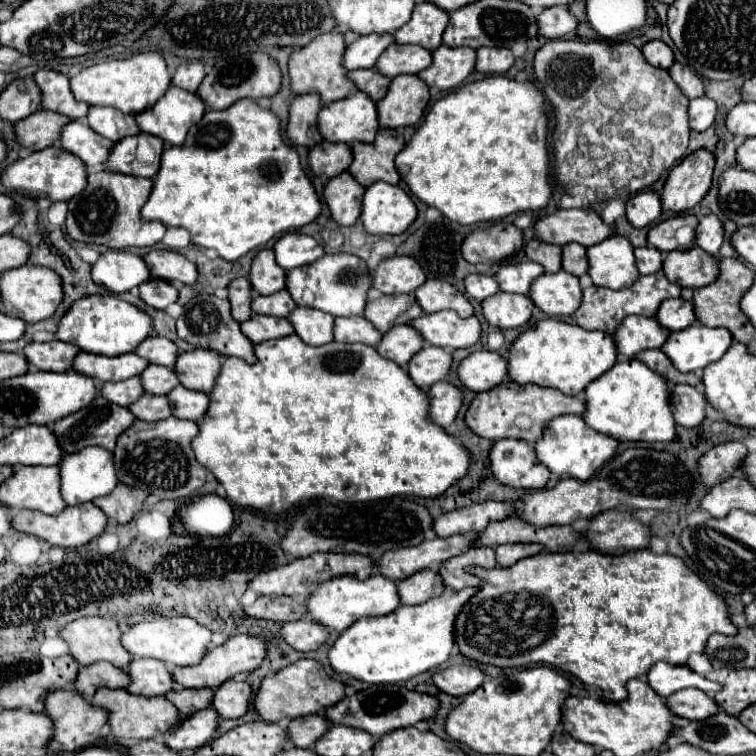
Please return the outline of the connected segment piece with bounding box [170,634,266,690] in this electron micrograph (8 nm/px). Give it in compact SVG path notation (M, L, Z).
M238 634L228 638L224 644L212 648L206 652L206 658L202 658L202 662L194 664L194 666L182 666L182 668L170 668L170 674L174 678L174 682L182 688L218 688L222 682L226 682L228 678L240 674L240 672L252 672L260 666L260 662L266 656L266 642L262 642L262 638L256 636L246 636L246 634Z

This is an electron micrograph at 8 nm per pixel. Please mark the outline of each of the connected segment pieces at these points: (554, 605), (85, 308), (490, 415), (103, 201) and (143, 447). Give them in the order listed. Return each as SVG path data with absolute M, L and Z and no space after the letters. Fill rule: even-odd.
M646 548L642 550L634 550L634 552L626 552L622 556L606 556L594 550L588 552L560 552L560 554L546 554L540 552L538 556L530 556L530 558L522 558L518 560L514 566L510 568L492 568L492 570L482 570L478 566L466 568L466 572L482 578L482 586L480 590L466 602L466 606L462 606L462 610L458 612L458 618L454 622L454 642L460 650L460 654L468 660L480 662L480 664L492 664L496 668L526 668L530 666L530 662L534 664L544 664L544 666L552 666L556 670L568 672L572 676L576 676L580 682L588 684L588 686L596 686L600 688L602 700L612 700L612 702L620 702L627 698L626 682L638 676L644 676L648 672L648 668L656 662L668 662L668 664L686 664L688 656L692 652L702 652L706 648L706 640L710 638L710 634L720 632L720 634L728 634L734 636L738 632L738 628L730 622L728 618L728 610L724 604L724 598L720 594L716 594L714 590L708 588L708 584L698 578L680 558L672 556L672 554L654 554Z
M96 294L80 298L70 306L70 310L60 320L58 340L76 344L84 352L118 356L136 350L138 344L150 336L150 332L152 332L152 316L146 314L142 308L116 296Z
M504 380L500 386L476 394L472 400L464 420L468 428L488 440L502 440L502 438L518 438L534 444L542 434L546 424L562 414L582 414L586 408L584 398L576 396L566 396L554 388L542 388L542 386L522 386L512 380Z
M108 170L90 174L88 186L68 202L66 232L74 240L88 244L104 244L114 250L124 250L132 246L154 246L162 240L166 226L162 226L160 222L142 222L140 210L150 196L150 188L150 178L136 178Z
M166 418L160 422L142 422L136 420L134 426L130 426L116 444L114 450L114 462L118 480L148 490L156 498L188 498L192 496L208 476L208 470L198 464L194 458L194 450L190 446L192 438L198 434L198 424L192 420L180 420L180 418ZM164 422L182 422L182 424L164 424Z

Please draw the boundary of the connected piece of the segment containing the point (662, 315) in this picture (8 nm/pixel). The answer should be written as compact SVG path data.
M684 298L662 302L656 318L660 320L662 326L666 326L672 332L688 328L690 324L698 322L698 318L694 314L694 304L690 300L684 300Z

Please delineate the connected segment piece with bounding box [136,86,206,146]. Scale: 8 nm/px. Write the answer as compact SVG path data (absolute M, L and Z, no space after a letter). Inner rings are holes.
M170 86L160 102L136 116L136 122L142 132L160 136L170 146L178 146L184 142L190 126L200 122L204 112L206 104L198 94Z

